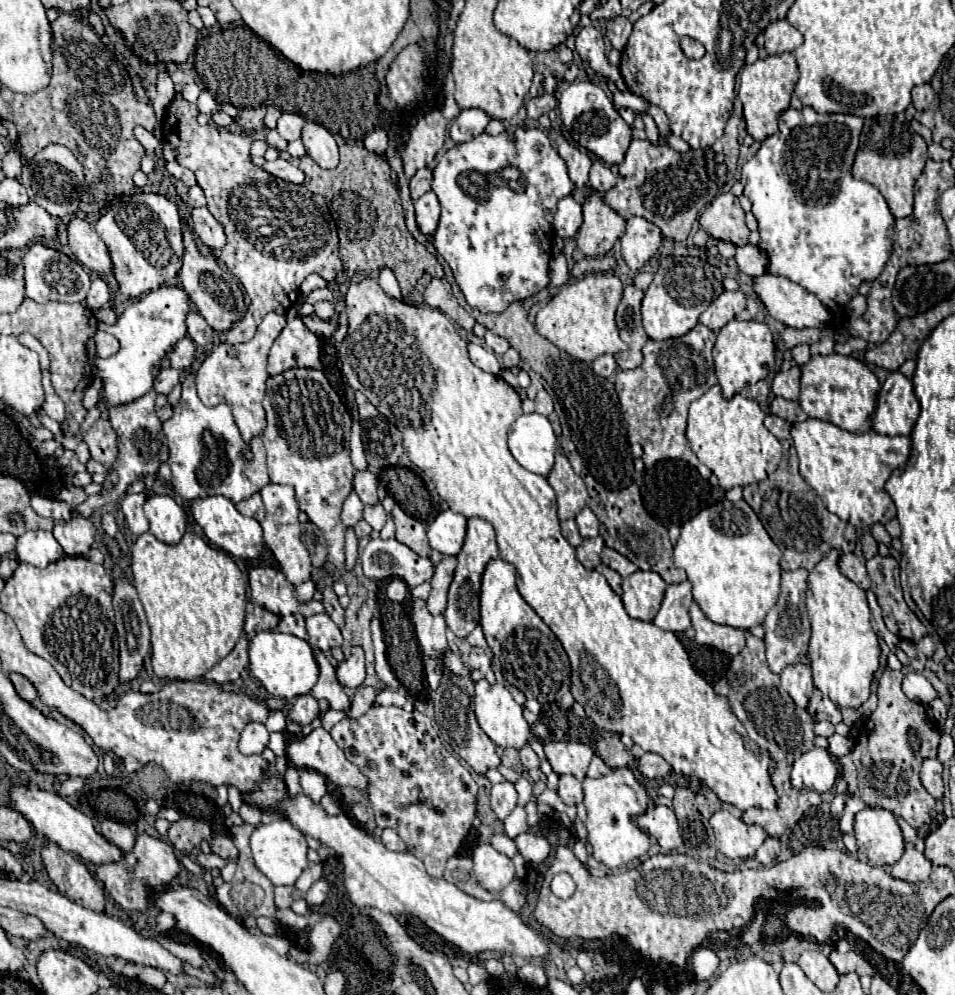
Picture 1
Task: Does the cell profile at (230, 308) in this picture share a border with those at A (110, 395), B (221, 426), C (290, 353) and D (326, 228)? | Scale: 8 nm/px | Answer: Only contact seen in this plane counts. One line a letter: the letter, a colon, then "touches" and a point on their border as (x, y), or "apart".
A: touches (187, 292)
B: apart
C: apart
D: touches (230, 273)

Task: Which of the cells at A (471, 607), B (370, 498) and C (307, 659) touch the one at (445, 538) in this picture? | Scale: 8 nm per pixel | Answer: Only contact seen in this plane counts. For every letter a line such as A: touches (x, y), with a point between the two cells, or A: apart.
A: touches (464, 538)
B: apart
C: apart

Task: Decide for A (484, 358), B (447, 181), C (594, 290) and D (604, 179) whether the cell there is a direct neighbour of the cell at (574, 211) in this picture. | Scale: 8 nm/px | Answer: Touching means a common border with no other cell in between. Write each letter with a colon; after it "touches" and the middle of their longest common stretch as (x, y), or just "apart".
A: apart
B: touches (555, 211)
C: apart
D: apart

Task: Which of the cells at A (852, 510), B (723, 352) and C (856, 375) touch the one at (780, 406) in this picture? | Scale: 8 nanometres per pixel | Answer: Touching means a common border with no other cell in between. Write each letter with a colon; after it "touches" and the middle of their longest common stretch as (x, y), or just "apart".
A: touches (799, 421)
B: apart
C: touches (802, 409)

